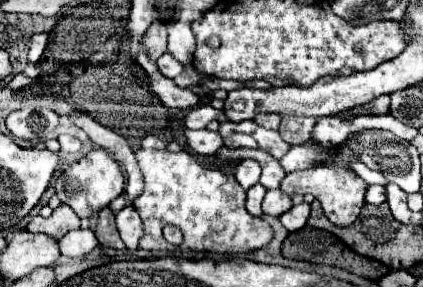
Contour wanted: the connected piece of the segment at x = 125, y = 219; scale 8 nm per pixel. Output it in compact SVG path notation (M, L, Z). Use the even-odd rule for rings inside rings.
M132 205L124 207L116 215L116 227L118 227L118 233L120 233L122 241L126 243L126 247L138 249L138 241L142 239L142 221L140 221L138 211L134 211Z

